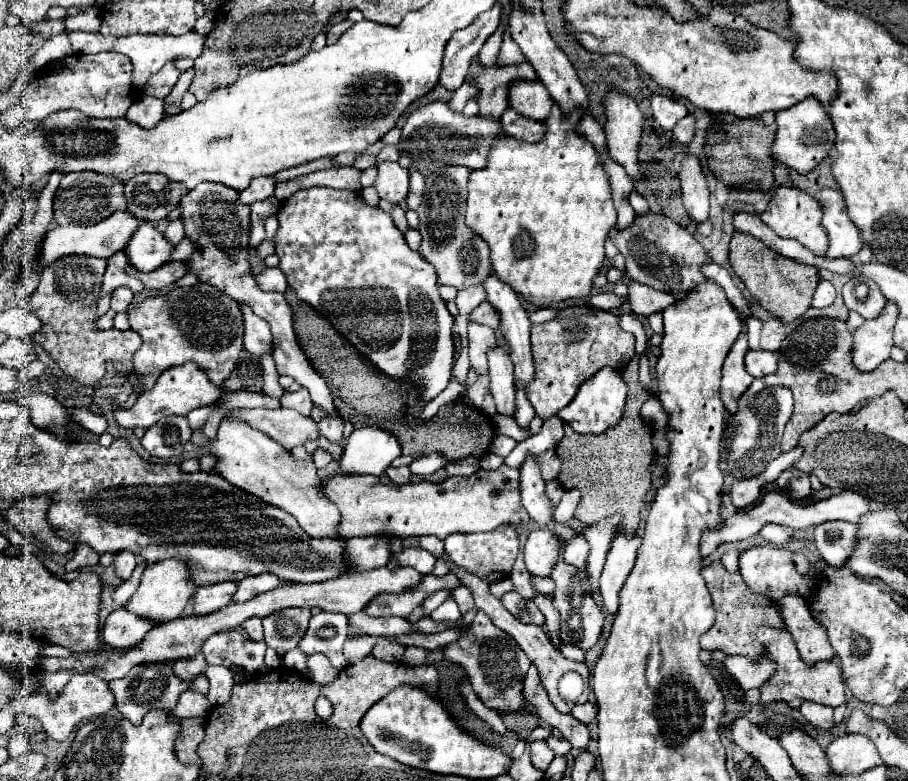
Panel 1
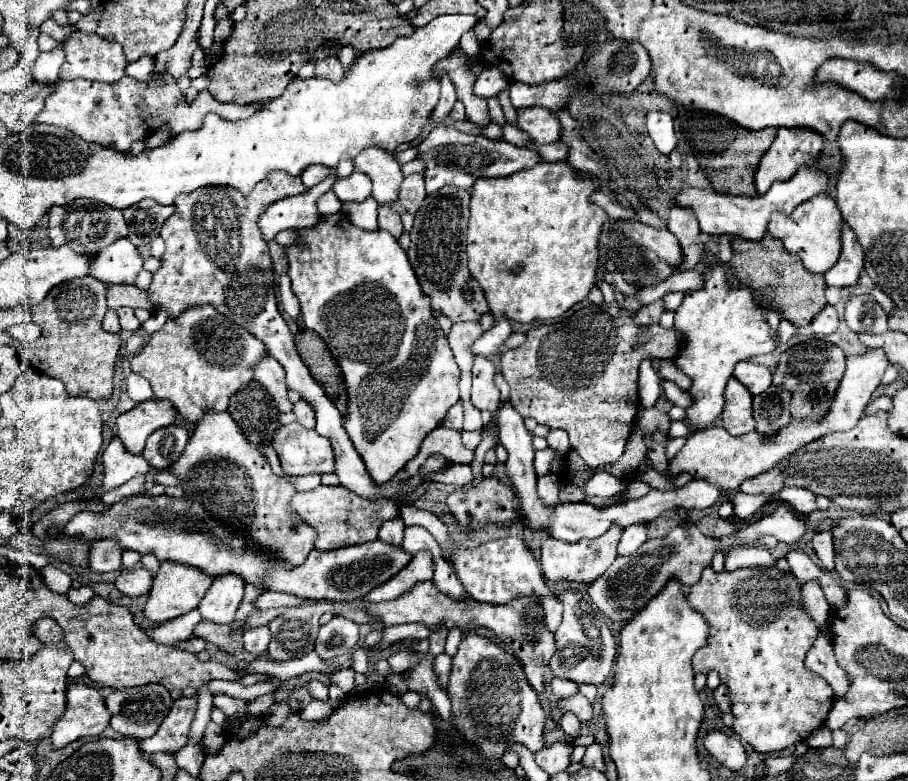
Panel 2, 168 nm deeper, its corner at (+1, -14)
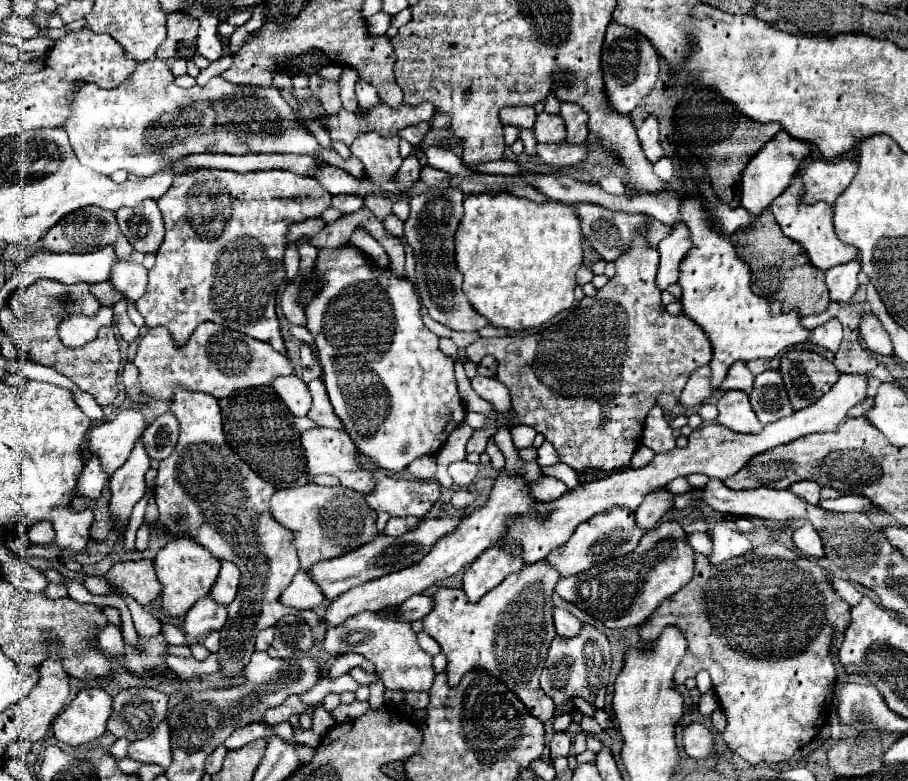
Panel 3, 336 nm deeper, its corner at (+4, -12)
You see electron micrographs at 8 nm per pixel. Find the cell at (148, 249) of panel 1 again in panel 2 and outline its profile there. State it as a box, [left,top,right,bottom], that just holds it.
[88,237,142,283]

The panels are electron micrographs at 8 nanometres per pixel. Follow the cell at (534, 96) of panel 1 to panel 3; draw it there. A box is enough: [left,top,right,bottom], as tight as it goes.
[533,113,565,143]

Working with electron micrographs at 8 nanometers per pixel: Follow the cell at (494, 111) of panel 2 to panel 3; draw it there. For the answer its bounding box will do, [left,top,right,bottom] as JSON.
[499,107,535,127]

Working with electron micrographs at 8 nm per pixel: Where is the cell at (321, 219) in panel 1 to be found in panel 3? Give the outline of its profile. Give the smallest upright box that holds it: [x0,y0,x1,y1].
[305,245,465,473]

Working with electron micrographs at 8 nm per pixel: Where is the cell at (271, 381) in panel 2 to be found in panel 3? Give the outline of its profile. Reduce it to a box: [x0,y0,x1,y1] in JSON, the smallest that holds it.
[269,375,311,415]

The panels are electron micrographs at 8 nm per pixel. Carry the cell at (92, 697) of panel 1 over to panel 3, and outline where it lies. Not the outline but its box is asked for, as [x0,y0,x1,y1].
[53,689,111,745]

